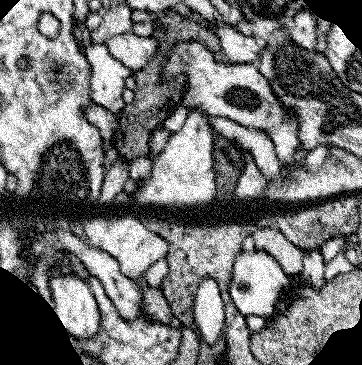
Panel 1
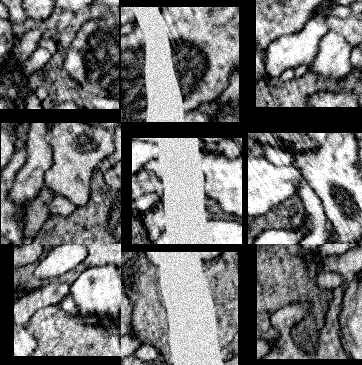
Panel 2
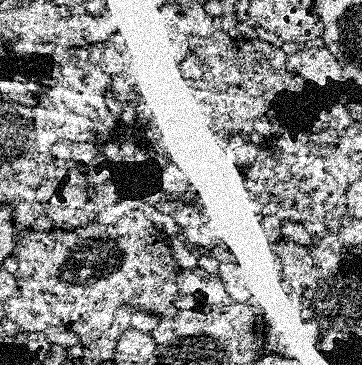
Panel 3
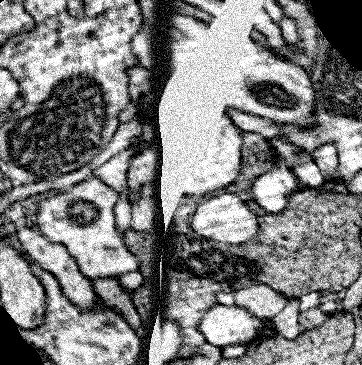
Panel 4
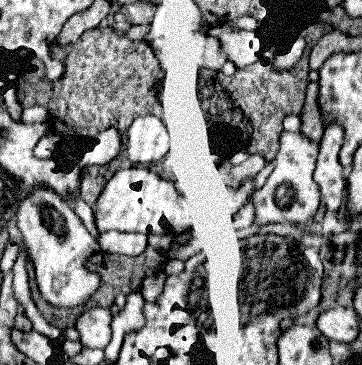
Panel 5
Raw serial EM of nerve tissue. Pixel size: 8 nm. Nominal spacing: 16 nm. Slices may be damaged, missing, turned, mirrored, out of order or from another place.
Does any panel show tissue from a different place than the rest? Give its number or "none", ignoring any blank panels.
3

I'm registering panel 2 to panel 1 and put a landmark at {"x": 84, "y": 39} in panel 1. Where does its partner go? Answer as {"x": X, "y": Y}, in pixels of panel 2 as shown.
{"x": 322, "y": 11}

